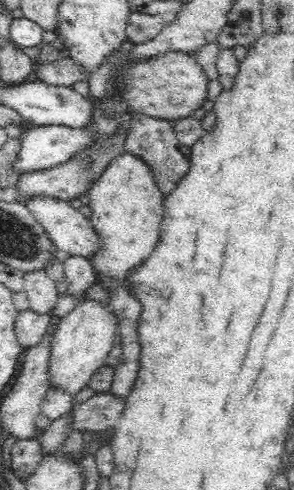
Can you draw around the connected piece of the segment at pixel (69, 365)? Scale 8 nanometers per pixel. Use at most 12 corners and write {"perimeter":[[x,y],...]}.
{"perimeter":[[80,301],[51,340],[51,388],[76,396],[107,364],[117,320]]}

